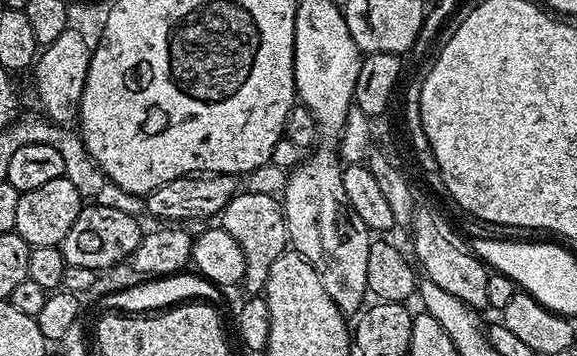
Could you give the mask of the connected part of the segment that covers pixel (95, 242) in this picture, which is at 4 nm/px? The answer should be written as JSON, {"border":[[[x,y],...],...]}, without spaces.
{"border":[[[83,204],[80,215],[76,215],[76,223],[72,223],[72,231],[62,240],[61,251],[66,256],[67,265],[88,267],[95,271],[110,269],[113,265],[125,262],[136,251],[142,242],[144,229],[130,213],[117,209],[114,205]]]}

